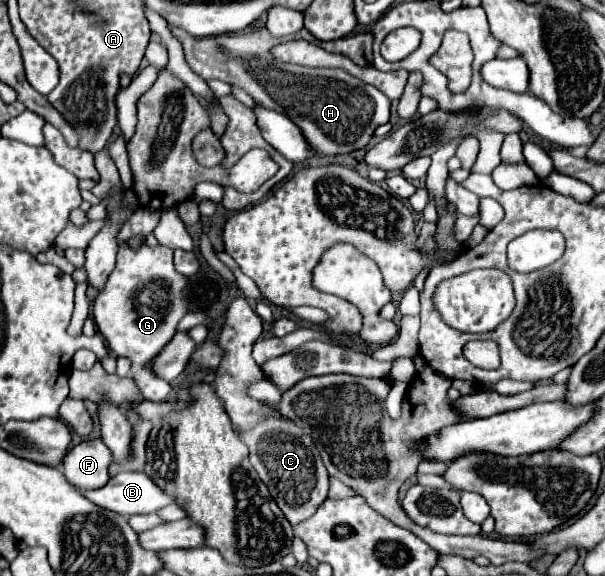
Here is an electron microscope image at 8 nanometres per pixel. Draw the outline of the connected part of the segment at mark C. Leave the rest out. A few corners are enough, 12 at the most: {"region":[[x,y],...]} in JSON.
{"region":[[229,304],[215,390],[251,464],[295,526],[327,498],[329,474],[301,426],[247,394],[263,330]]}

